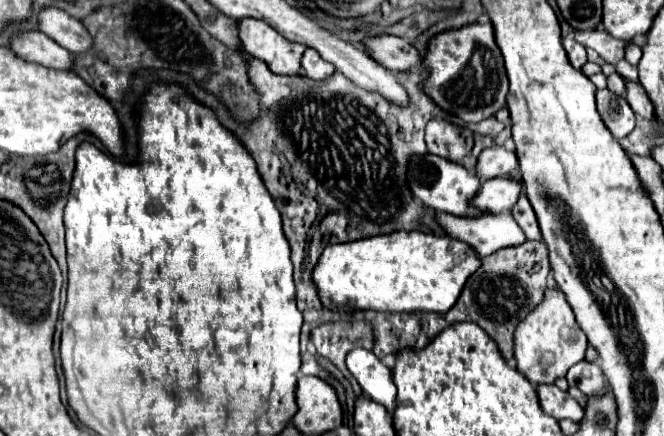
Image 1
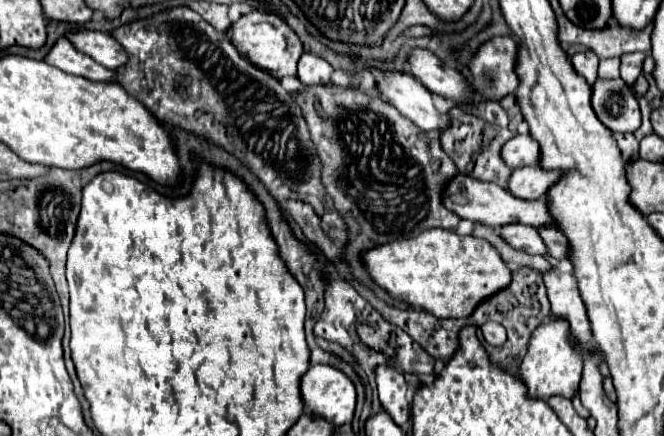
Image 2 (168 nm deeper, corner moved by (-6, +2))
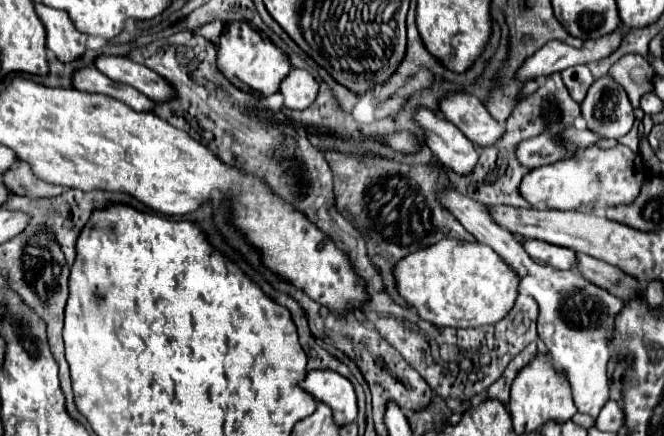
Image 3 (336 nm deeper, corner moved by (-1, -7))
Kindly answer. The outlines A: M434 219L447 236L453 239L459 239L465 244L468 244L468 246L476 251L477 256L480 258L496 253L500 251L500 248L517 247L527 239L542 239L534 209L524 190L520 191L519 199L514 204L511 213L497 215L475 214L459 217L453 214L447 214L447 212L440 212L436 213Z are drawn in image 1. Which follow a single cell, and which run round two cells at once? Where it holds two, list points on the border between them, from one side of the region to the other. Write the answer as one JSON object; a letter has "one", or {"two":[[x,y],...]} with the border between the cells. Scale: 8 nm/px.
{"A":{"two":[[511,213],[518,226],[526,239]]}}

